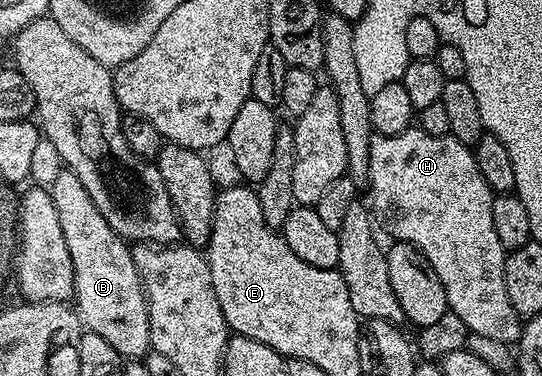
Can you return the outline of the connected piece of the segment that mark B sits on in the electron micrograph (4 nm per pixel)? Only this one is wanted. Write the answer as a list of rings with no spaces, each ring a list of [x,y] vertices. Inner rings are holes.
[[[62,170],[50,186],[54,210],[58,210],[58,223],[62,226],[62,238],[66,240],[66,250],[70,252],[70,262],[74,270],[74,307],[87,331],[99,334],[118,350],[121,358],[144,358],[150,352],[150,318],[144,288],[140,285],[140,275],[134,266],[132,248],[112,229],[110,222],[102,218],[94,198],[86,194],[86,186],[78,179],[78,174]]]

